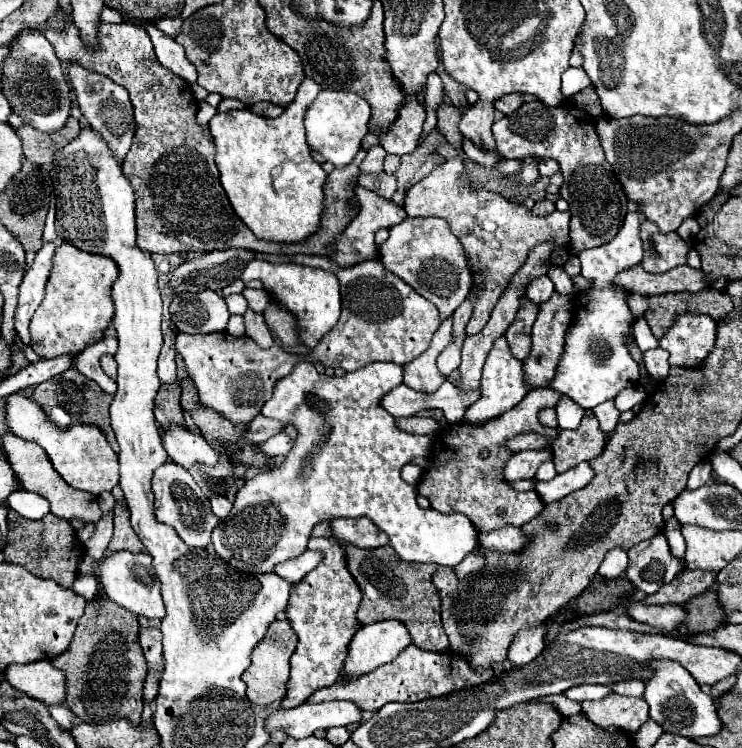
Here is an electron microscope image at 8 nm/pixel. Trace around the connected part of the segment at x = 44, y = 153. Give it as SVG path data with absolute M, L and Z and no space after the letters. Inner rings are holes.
M70 118L70 124L66 124L66 130L60 130L58 134L42 134L34 130L30 124L24 124L20 130L22 146L24 146L24 156L30 162L36 162L40 166L50 164L54 160L54 154L64 148L68 142L72 142L80 134L82 126L76 118Z

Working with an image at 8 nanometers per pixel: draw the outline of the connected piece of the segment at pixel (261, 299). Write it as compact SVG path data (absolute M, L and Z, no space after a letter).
M246 288L242 294L244 294L244 298L248 300L248 308L254 310L254 312L264 312L266 302L270 300L270 294L268 294L266 290L252 290L252 288Z

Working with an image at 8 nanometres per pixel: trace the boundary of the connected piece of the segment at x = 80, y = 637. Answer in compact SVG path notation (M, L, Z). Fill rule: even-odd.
M102 598L100 602L92 600L86 604L86 612L78 622L76 636L70 644L70 648L52 658L54 666L64 672L66 676L66 706L84 722L88 724L106 724L114 718L130 718L134 724L140 722L142 716L142 688L146 678L146 660L142 654L142 646L138 642L138 616L130 610L122 610L122 606L110 602L108 598Z

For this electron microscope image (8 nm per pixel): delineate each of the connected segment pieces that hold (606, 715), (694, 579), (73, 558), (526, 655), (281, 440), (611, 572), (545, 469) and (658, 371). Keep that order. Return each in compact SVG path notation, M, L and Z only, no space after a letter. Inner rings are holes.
M610 694L598 702L586 700L582 702L582 712L600 728L618 726L628 732L638 732L638 728L648 720L644 698L626 698L620 694Z
M682 570L670 584L664 584L656 594L646 596L644 604L686 604L690 598L708 590L716 574L704 570Z
M8 512L8 526L10 526L10 542L4 550L6 562L20 564L34 576L50 578L62 588L72 586L72 582L76 580L78 558L82 556L82 544L78 538L74 544L74 532L66 532L66 528L70 528L66 520L54 514L48 514L42 520L28 520L18 512Z
M546 624L528 626L524 630L518 630L518 634L514 636L508 648L508 660L514 666L532 662L544 650L544 636L546 636Z
M280 432L280 434L272 436L272 438L268 438L266 442L262 442L260 452L264 452L266 456L284 456L292 448L292 444L294 442L284 432Z
M614 548L614 550L610 550L606 554L606 558L604 558L604 562L602 562L598 572L604 578L612 578L614 580L614 578L620 578L626 572L628 564L630 564L630 560L628 560L627 552L621 548Z
M548 460L548 462L542 462L542 464L538 466L536 480L550 480L550 478L554 478L554 476L556 476L556 470L554 470L554 464L552 464L552 460Z
M654 348L654 350L648 350L644 352L644 364L646 364L646 370L648 374L660 382L668 376L668 370L670 370L670 364L668 364L668 354L664 348Z

